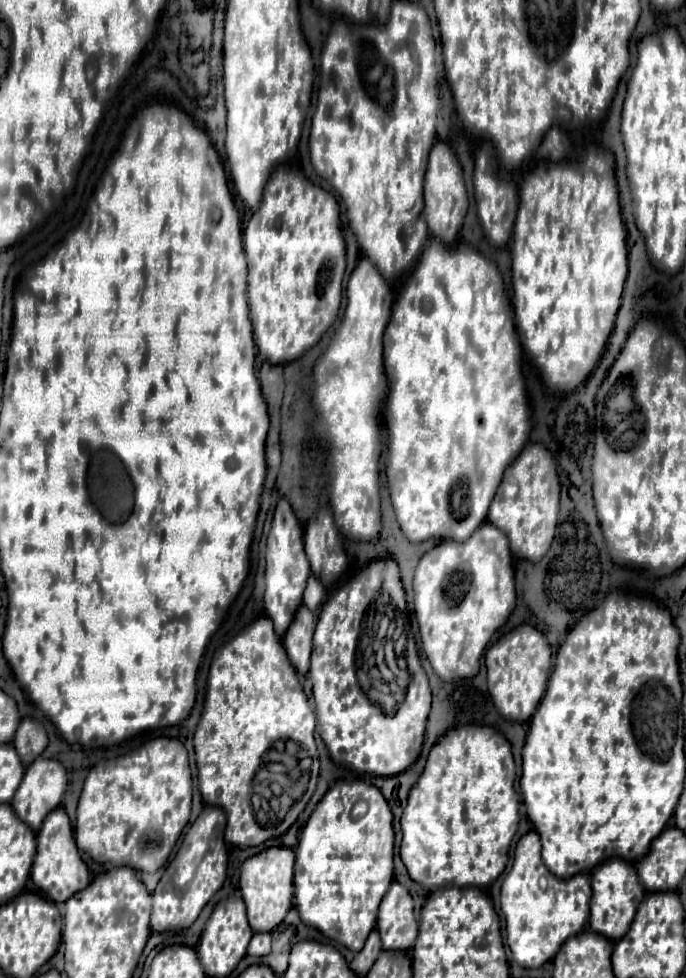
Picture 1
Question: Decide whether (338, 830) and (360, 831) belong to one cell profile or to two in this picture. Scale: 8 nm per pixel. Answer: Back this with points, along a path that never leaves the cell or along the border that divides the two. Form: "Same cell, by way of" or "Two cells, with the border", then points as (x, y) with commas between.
Same cell, by way of (349, 833)

